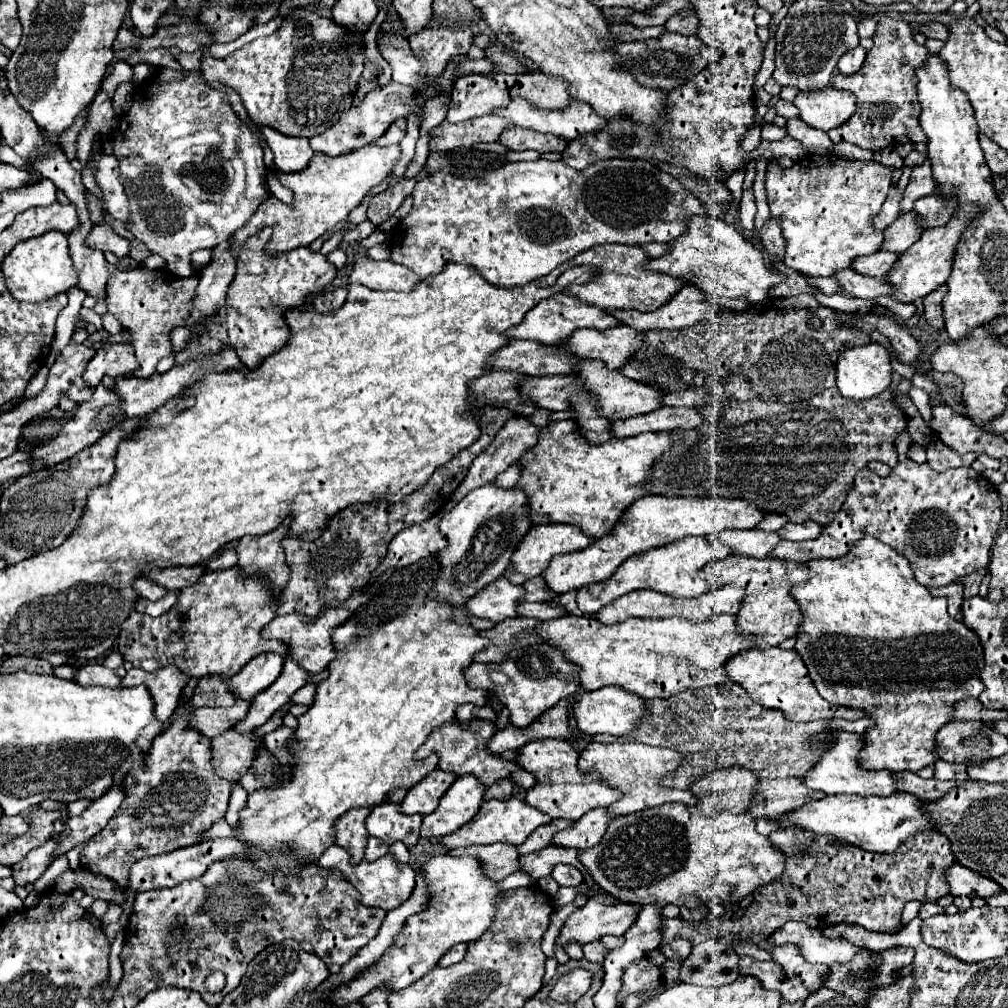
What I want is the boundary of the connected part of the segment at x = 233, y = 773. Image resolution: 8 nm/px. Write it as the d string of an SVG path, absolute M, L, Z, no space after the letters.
M229 729L227 733L215 737L211 741L211 755L213 765L219 777L237 783L255 759L255 751L261 747L261 741L255 739L253 731L247 735Z

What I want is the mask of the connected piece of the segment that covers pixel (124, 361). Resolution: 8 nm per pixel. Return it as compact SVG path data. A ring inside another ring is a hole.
M117 343L117 345L107 345L95 353L95 357L87 363L85 369L85 381L95 389L105 375L117 377L117 375L127 375L139 369L139 363L135 359L135 351L131 345Z

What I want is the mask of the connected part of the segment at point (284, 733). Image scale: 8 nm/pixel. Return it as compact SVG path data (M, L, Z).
M281 725L279 729L267 733L261 741L263 741L263 747L267 747L267 751L269 751L271 755L275 755L281 763L285 763L285 761L291 761L289 749L287 749L291 737L293 737L293 735L291 735L291 729L285 727L285 725Z

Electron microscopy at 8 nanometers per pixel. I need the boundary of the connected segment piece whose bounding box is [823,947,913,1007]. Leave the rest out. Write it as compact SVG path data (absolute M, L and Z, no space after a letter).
M891 947L881 951L881 959L879 961L871 961L873 953L869 949L863 949L859 953L855 953L853 961L847 965L833 965L829 967L827 977L823 977L823 987L829 987L831 991L843 993L845 997L851 997L851 1001L855 1001L855 1005L865 1007L867 1005L867 993L871 993L871 989L879 989L883 985L891 985L897 981L895 973L901 967L907 967L913 961L913 949L911 947Z

